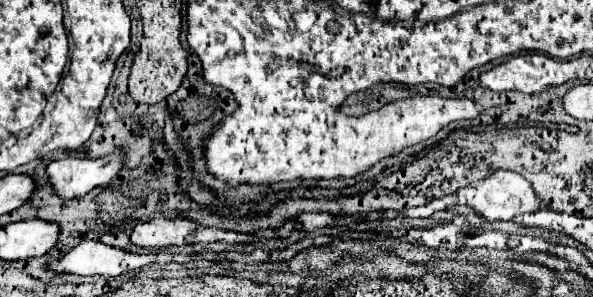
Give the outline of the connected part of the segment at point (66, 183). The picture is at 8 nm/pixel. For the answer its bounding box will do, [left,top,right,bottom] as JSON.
[45,153,123,199]

